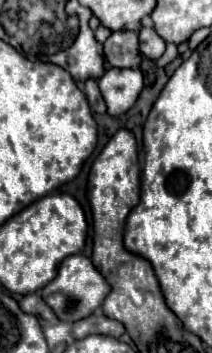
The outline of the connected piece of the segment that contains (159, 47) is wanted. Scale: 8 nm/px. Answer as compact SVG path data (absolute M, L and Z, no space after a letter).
M142 27L138 35L140 35L140 53L152 61L160 59L166 49L164 39L152 27Z

